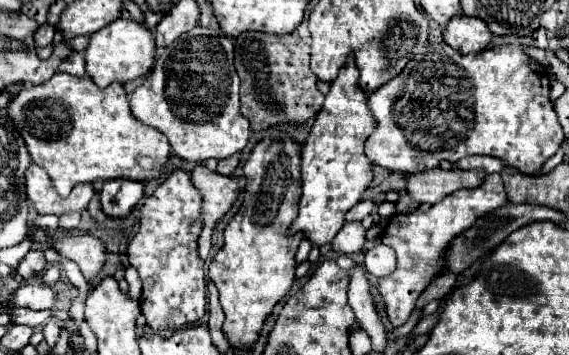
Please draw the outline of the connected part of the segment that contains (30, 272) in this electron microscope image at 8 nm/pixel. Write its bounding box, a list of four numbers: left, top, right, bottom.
[17,251,47,281]

